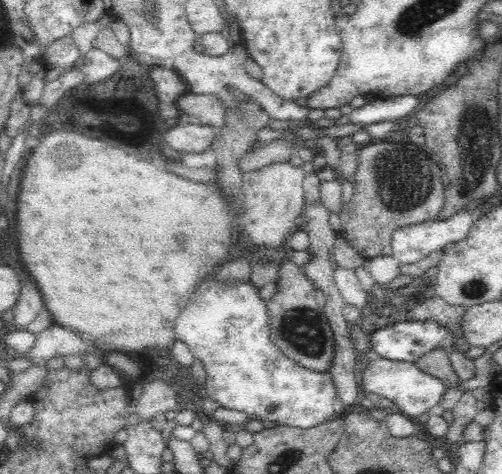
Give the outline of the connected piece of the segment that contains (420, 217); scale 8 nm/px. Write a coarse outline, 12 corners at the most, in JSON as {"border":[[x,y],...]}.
{"border":[[413,142],[359,147],[338,234],[365,260],[433,221],[444,171]]}

